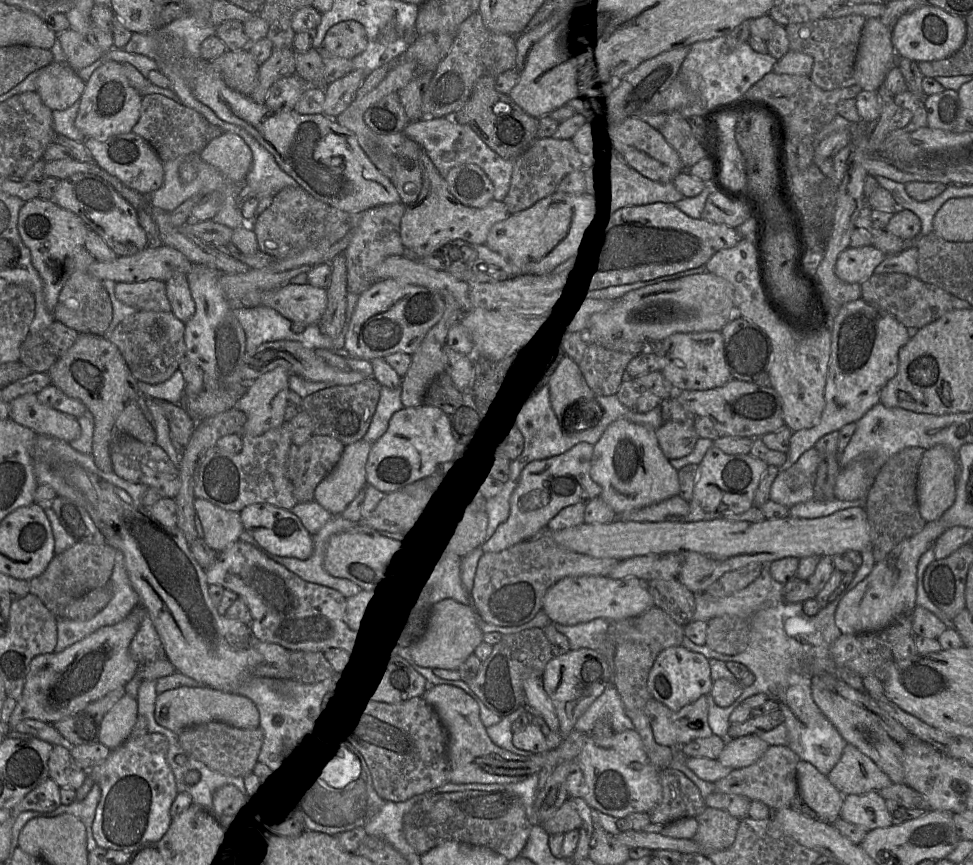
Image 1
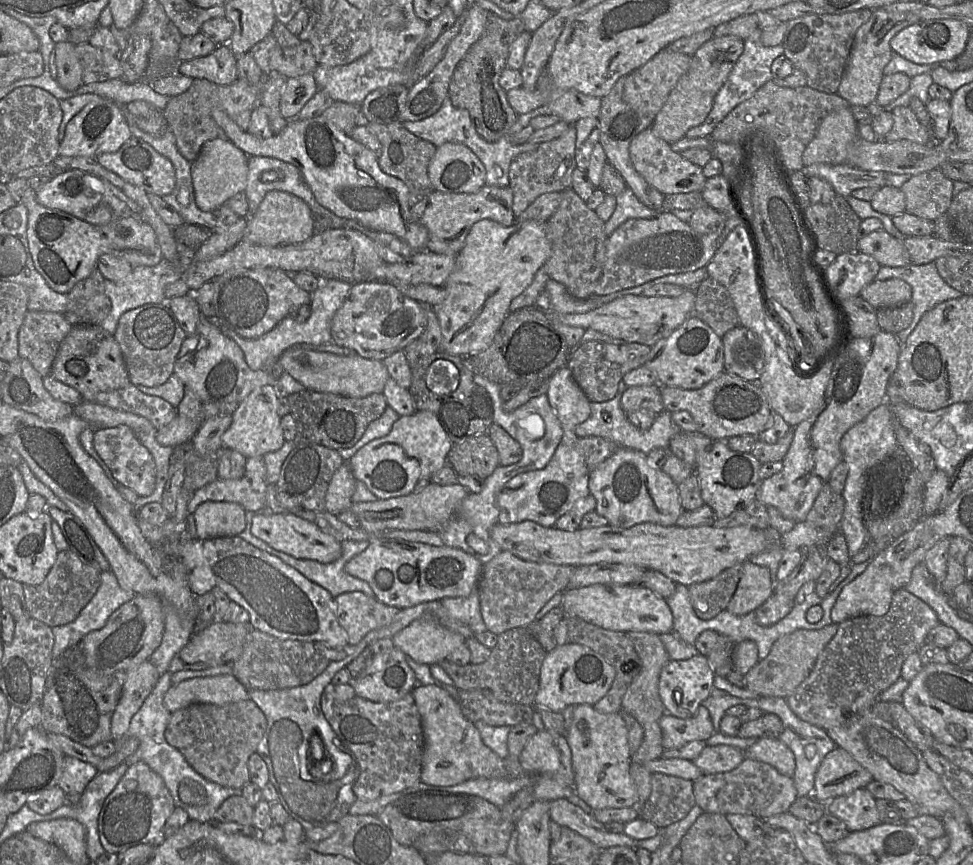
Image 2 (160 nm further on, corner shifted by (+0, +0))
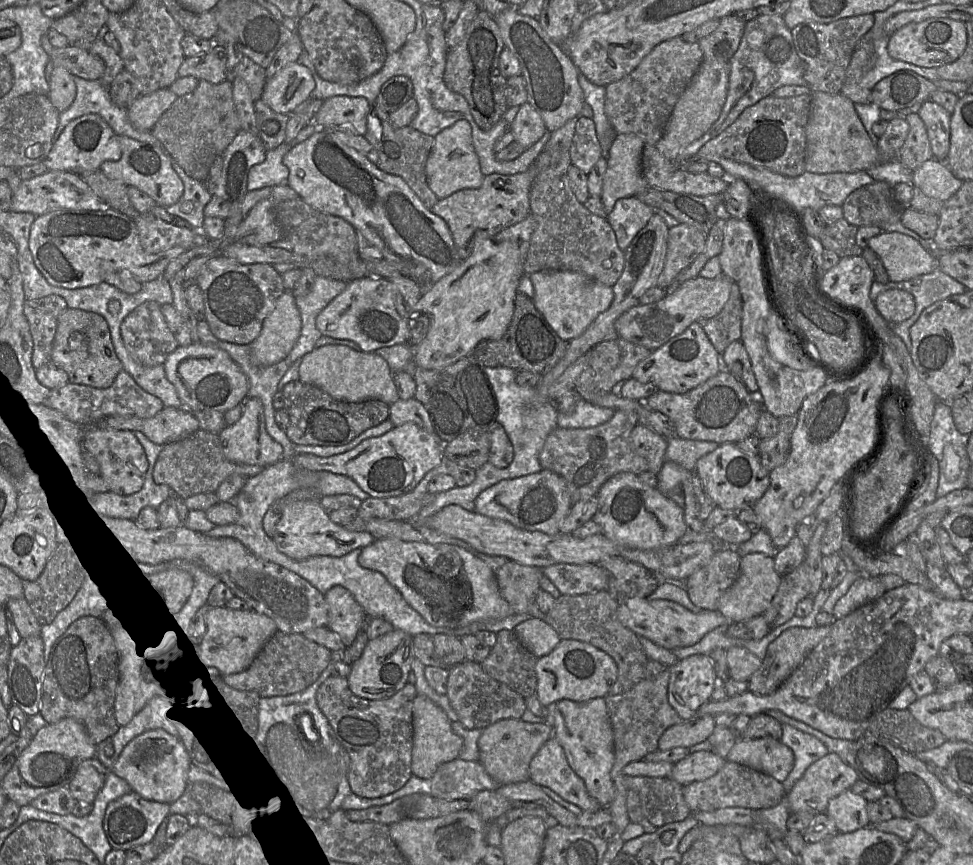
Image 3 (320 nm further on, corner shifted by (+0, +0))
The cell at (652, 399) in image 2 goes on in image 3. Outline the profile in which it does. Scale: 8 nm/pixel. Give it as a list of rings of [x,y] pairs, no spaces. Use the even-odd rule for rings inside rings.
[[[617,410],[611,420],[599,426],[574,429],[557,427],[545,441],[540,454],[541,466],[566,480],[572,503],[597,495],[600,488],[618,473],[638,475],[648,470],[646,460],[631,447],[630,434],[637,424],[635,412]]]

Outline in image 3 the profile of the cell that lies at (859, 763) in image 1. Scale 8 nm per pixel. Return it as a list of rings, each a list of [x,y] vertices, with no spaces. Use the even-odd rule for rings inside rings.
[[[829,752],[820,758],[805,771],[801,779],[794,785],[788,794],[790,814],[795,812],[824,813],[828,802],[851,788],[859,779],[855,769],[843,761],[836,753]]]

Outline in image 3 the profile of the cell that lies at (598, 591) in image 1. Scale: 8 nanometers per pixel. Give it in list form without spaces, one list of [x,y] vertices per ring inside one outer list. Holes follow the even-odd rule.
[[[645,597],[630,598],[620,603],[617,616],[624,626],[638,636],[671,651],[678,647],[692,646],[711,630],[730,624],[718,610],[701,610],[695,613],[670,600],[650,600]]]

